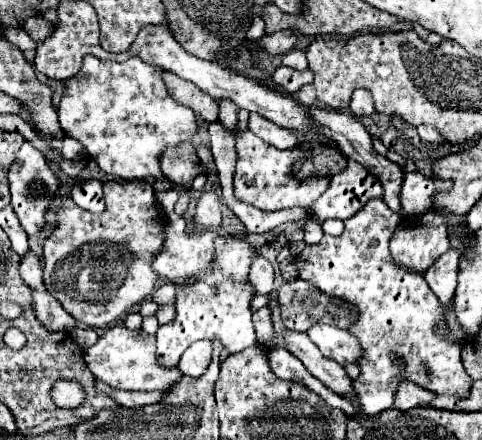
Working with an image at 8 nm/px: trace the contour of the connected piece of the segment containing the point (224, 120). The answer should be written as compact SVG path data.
M222 99L218 105L220 105L220 123L224 127L228 127L230 131L234 131L236 123L238 123L238 107L236 107L236 103L232 103L230 99Z

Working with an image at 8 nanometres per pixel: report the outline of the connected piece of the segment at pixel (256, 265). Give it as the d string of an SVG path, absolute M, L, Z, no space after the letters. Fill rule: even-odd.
M256 255L254 263L250 267L250 273L248 273L248 281L252 283L254 295L268 295L272 291L272 283L274 283L272 263L268 259L264 259L262 255Z

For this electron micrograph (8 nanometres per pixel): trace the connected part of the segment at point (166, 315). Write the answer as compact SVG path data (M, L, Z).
M160 305L156 312L156 317L160 325L167 324L171 322L175 318L176 310L174 307L170 307L169 305Z

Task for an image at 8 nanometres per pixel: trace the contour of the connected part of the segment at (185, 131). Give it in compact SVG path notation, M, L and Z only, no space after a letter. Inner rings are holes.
M88 57L84 59L84 67L80 75L74 75L72 79L64 81L66 91L58 105L58 121L62 131L68 137L80 141L86 147L88 155L98 161L102 171L126 181L154 177L156 193L162 191L160 155L164 147L166 145L178 147L184 141L192 141L198 129L194 111L172 101L160 75L162 69L146 65L142 59L128 59L124 63L114 63L114 61L100 61L96 57Z

